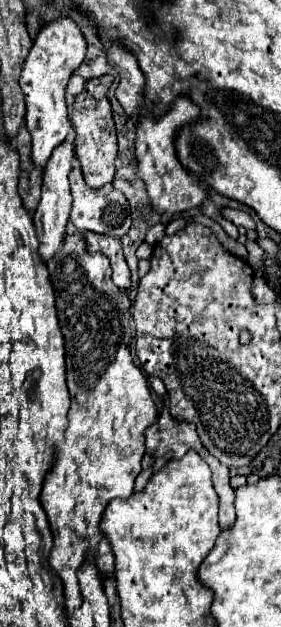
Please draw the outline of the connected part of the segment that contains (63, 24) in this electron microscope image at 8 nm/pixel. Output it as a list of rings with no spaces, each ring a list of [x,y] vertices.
[[[58,17],[46,23],[34,39],[26,65],[22,69],[20,87],[26,99],[24,123],[32,135],[32,161],[36,165],[46,165],[52,149],[64,141],[68,129],[72,127],[68,119],[64,93],[66,93],[66,83],[70,75],[84,61],[86,49],[88,49],[86,39],[80,27],[76,25],[76,21],[70,17]]]

